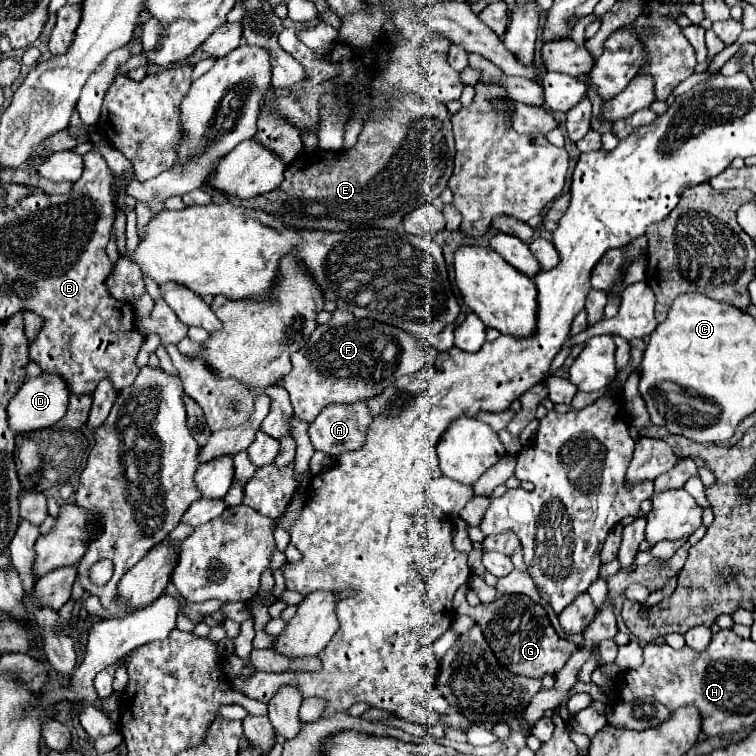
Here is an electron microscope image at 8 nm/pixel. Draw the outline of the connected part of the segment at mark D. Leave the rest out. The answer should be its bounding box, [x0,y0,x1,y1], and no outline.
[7,374,69,434]

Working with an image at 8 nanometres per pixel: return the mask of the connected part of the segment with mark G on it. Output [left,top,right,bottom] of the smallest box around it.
[455,588,577,678]

